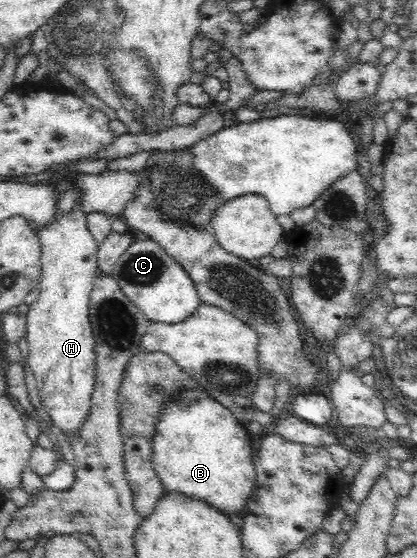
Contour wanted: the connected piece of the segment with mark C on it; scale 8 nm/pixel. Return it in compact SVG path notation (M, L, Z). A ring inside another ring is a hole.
M150 239L132 242L130 248L121 255L111 275L126 297L141 309L150 322L176 325L194 315L195 309L201 305L194 283L184 269Z

